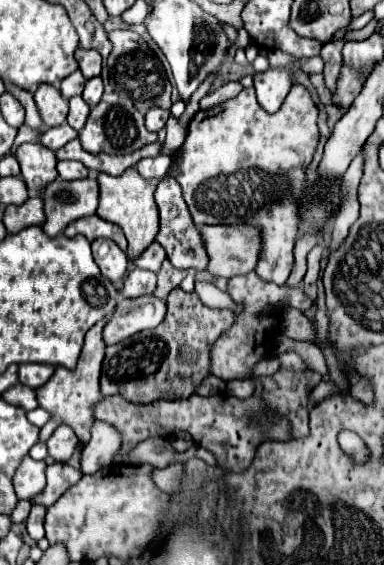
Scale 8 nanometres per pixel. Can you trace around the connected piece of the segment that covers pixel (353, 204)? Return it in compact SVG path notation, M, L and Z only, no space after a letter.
M360 151L352 159L352 163L342 179L342 205L340 205L340 211L334 221L334 235L332 235L330 249L336 249L344 241L350 225L358 219L358 209L360 209L358 207L358 185L360 185L362 173L364 173L364 153Z

